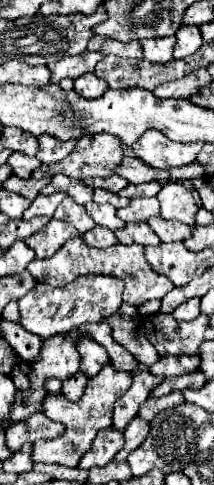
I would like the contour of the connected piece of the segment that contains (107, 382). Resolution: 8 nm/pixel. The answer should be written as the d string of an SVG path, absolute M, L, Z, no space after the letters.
M112 363L104 365L104 369L92 377L86 385L84 395L80 397L80 401L68 401L64 395L48 395L44 399L44 413L50 419L58 419L60 423L66 425L66 433L62 437L56 437L52 441L36 441L34 443L34 461L40 463L58 463L64 467L76 467L78 461L82 459L82 455L90 449L96 433L100 429L106 429L112 425L112 407L116 403L118 397L122 397L122 393L128 389L128 385L132 383L130 373L124 371L116 371Z

